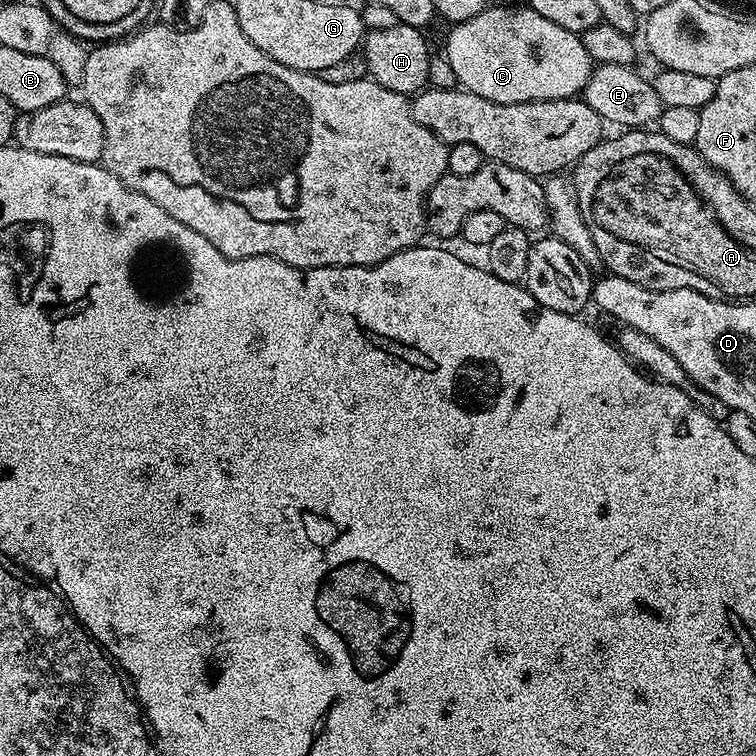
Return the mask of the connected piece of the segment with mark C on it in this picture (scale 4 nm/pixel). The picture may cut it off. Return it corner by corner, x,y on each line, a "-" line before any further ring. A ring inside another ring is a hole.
488,6
474,18
453,25
450,31
444,55
450,58
457,83
465,91
478,94
487,101
521,104
528,101
571,99
583,91
592,76
594,61
586,54
583,39
577,33
547,21
542,14
527,6

